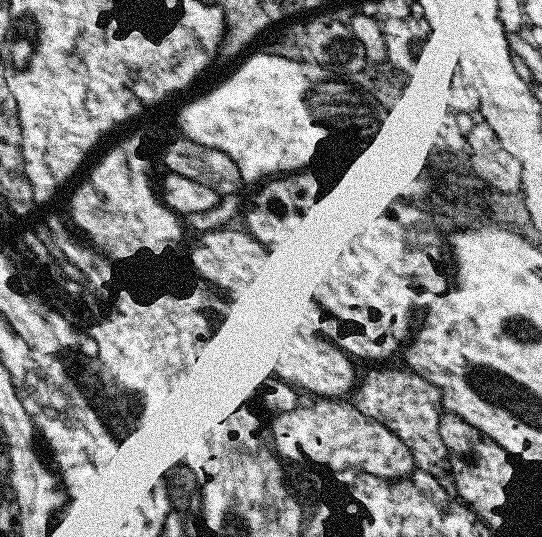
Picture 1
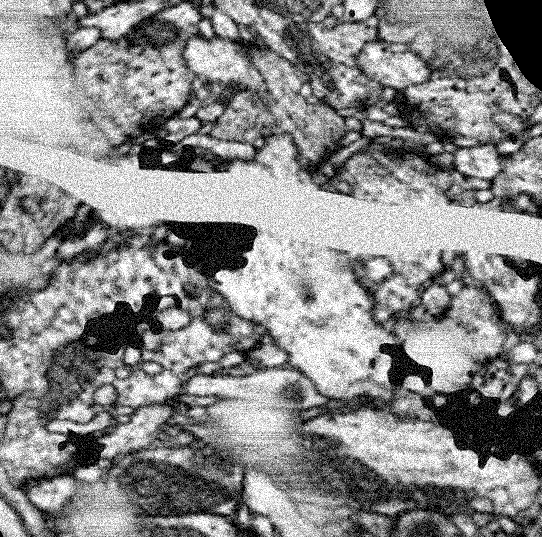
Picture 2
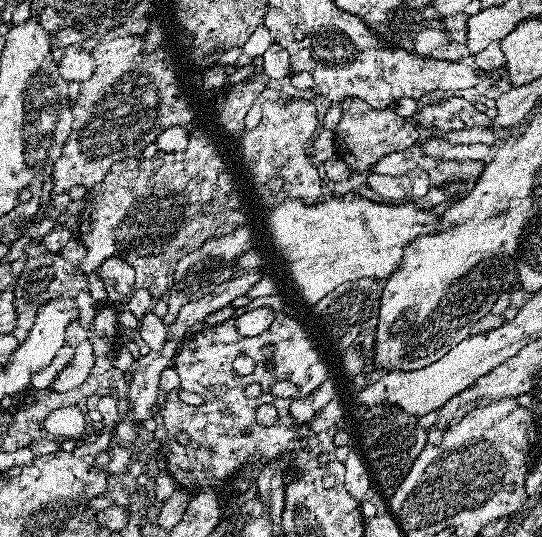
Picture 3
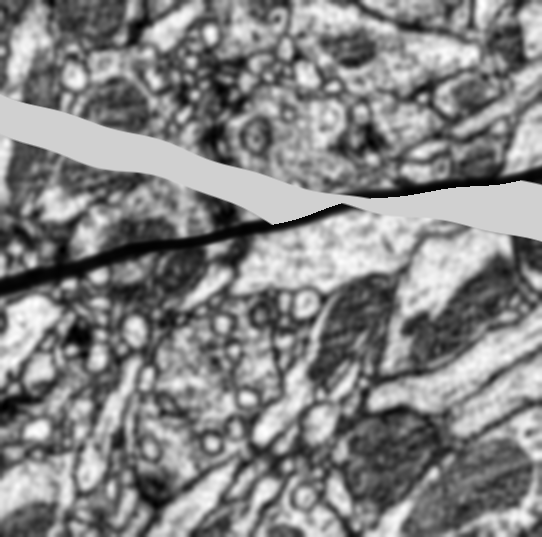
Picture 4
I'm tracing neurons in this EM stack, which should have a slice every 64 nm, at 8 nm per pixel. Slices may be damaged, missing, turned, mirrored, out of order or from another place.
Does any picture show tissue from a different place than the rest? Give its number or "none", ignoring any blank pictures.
1

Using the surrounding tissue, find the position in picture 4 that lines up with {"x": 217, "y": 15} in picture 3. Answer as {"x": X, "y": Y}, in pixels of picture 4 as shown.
{"x": 242, "y": 18}

